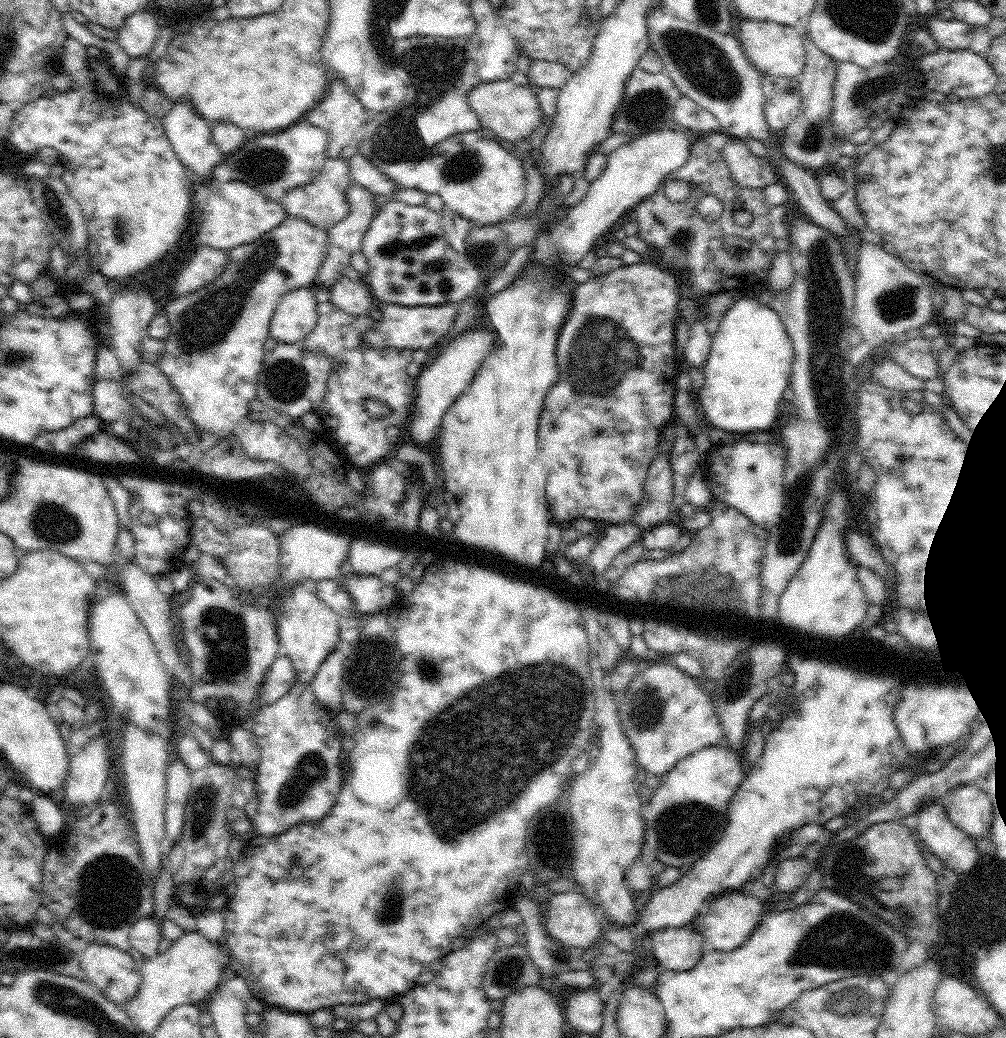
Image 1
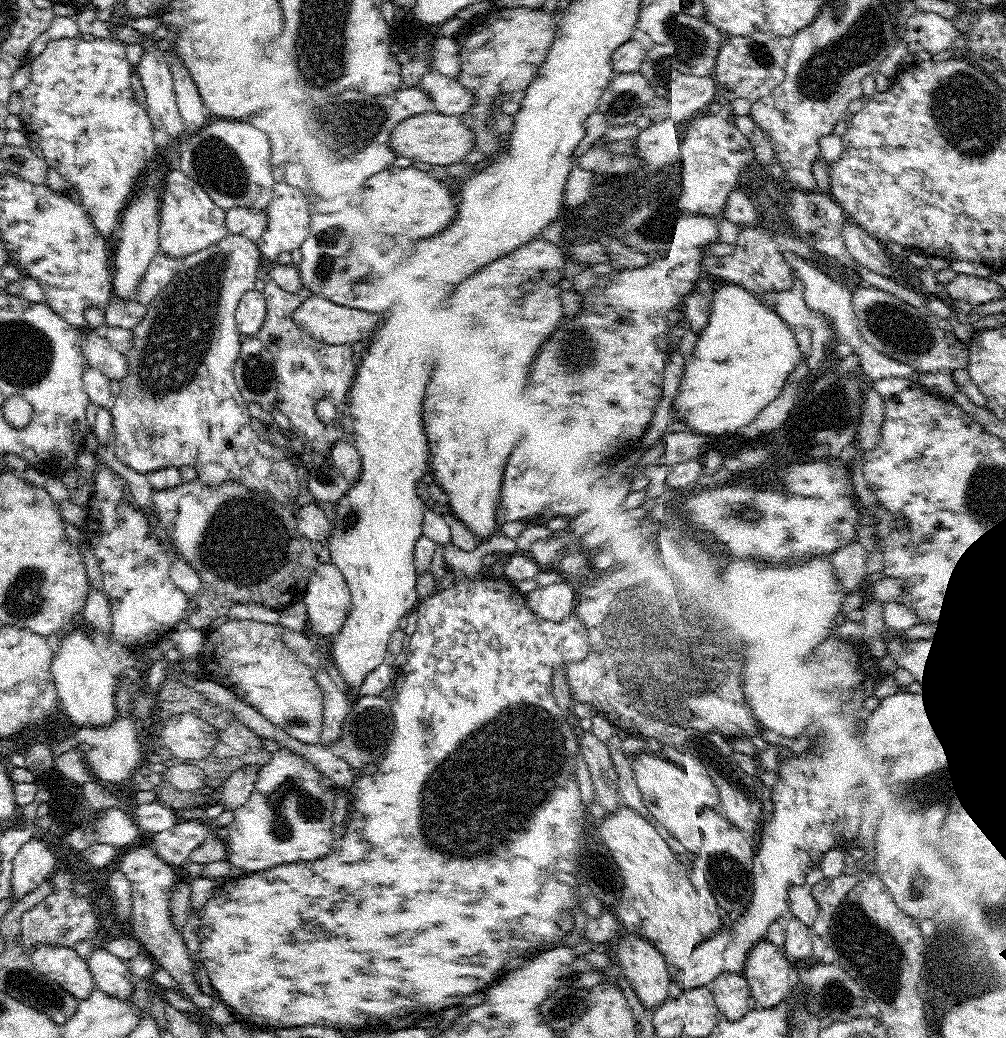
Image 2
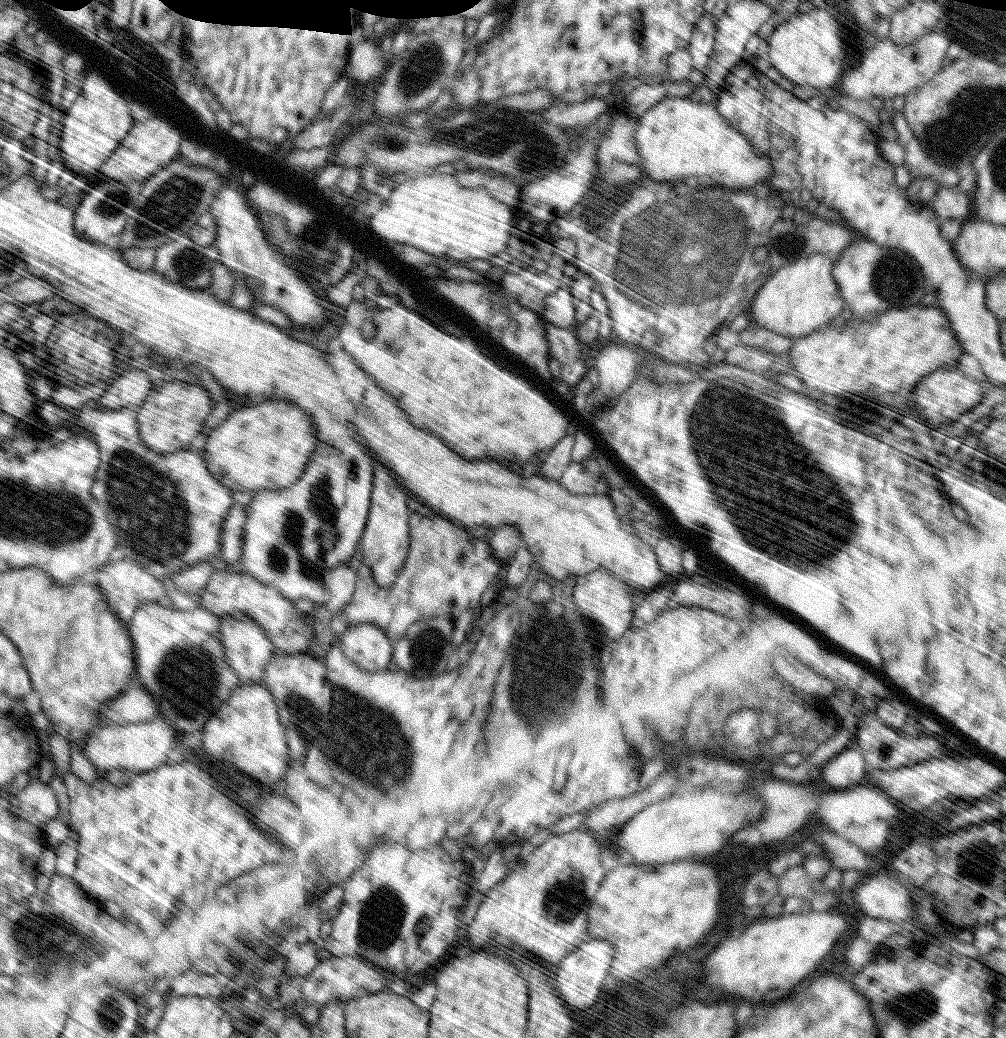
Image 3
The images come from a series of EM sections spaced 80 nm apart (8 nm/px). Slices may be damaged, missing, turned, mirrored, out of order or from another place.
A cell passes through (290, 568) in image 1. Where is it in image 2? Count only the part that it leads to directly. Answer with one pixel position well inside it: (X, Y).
(328, 601)

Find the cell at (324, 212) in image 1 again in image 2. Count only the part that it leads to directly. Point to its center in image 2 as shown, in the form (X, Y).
(250, 224)

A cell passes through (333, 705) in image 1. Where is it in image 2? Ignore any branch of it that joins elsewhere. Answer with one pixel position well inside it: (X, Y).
(337, 703)

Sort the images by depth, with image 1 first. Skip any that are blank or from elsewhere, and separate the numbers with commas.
1, 3, 2

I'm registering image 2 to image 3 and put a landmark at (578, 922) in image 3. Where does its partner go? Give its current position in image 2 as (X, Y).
(7, 617)

